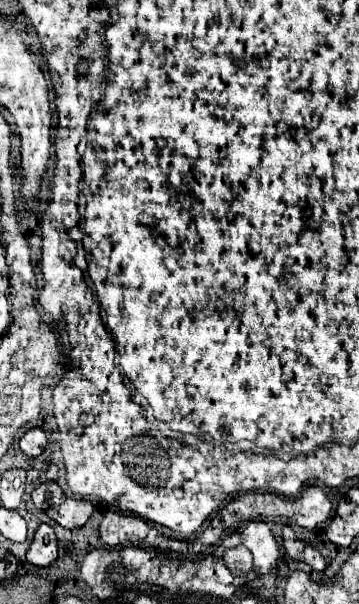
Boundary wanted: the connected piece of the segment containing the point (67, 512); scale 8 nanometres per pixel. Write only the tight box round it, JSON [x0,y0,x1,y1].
[32,482,94,530]

